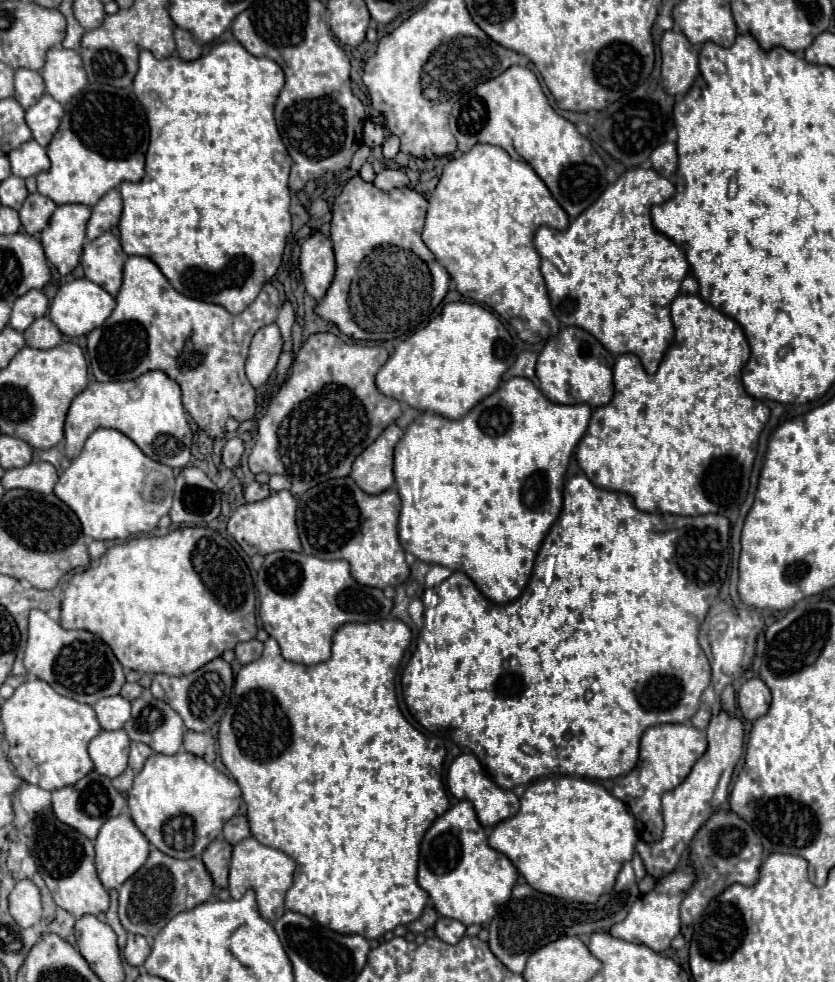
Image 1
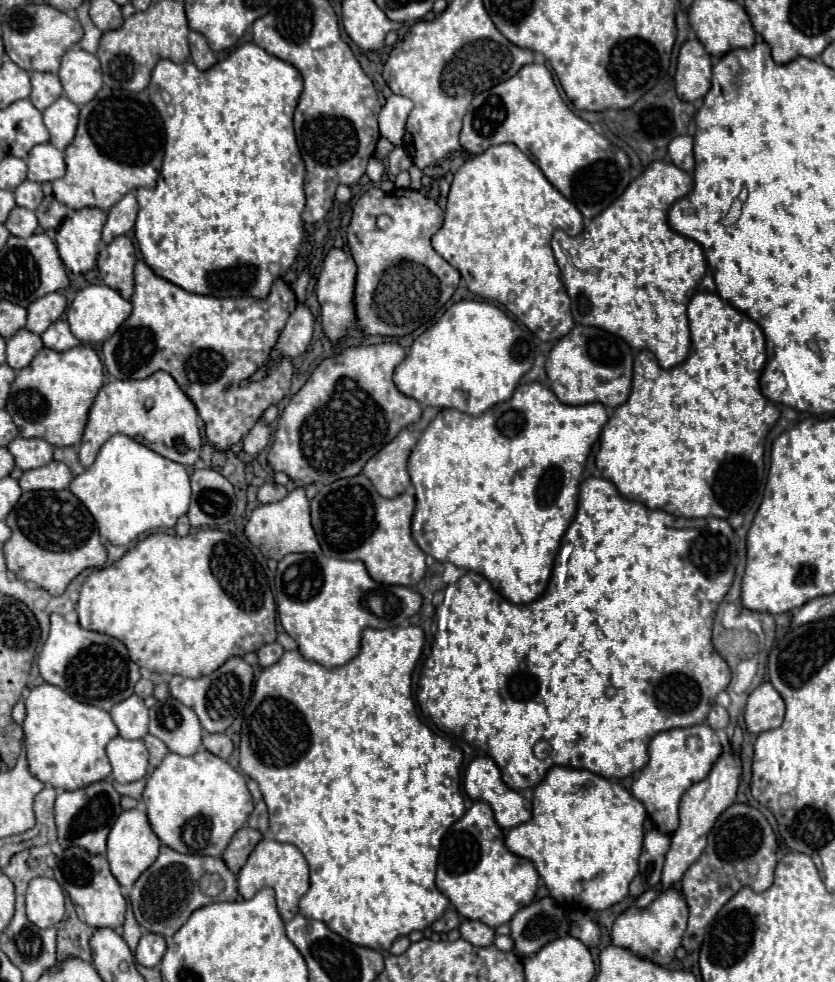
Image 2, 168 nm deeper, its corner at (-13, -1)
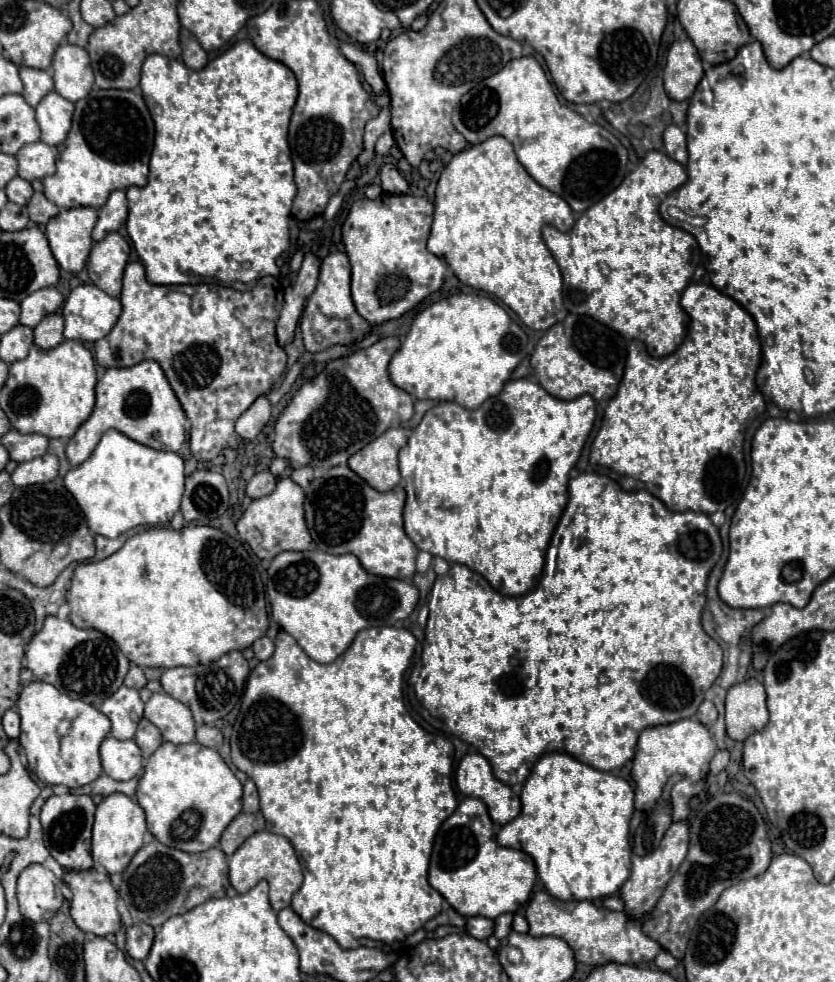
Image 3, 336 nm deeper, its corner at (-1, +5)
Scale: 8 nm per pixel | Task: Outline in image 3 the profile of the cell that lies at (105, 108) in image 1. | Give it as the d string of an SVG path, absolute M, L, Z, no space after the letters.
M93 88L91 94L75 102L73 126L67 140L59 146L57 172L43 180L45 196L61 208L91 206L101 208L113 190L127 190L129 186L145 186L149 174L149 156L153 148L153 120L141 94L133 90L101 90Z

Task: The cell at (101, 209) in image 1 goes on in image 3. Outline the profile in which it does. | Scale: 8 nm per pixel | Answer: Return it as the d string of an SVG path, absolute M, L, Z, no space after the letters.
M123 190L111 192L105 206L99 208L99 220L93 228L93 240L105 238L109 232L117 232L127 220L127 198Z

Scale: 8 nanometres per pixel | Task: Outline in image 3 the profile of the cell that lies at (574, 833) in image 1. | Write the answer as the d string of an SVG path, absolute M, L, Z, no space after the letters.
M545 754L521 792L521 816L501 826L497 842L533 856L537 874L557 900L597 900L617 894L631 874L629 822L633 788L625 778L579 762L571 754Z

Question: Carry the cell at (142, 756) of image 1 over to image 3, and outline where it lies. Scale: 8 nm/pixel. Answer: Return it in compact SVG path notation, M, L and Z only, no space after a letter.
M143 718L143 720L139 722L139 726L137 726L135 742L137 742L137 746L141 748L143 756L149 758L149 756L159 748L159 744L163 742L163 738L161 738L161 732L157 730L157 726L153 726L149 720Z

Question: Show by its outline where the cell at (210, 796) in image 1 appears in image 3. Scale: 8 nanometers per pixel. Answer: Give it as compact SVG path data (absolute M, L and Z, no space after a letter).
M163 742L155 754L147 760L145 774L139 778L137 800L147 816L147 830L165 846L183 850L183 852L203 852L219 844L219 838L227 824L241 812L243 784L225 764L225 760L207 746L199 746L199 742L189 742L175 746L171 742Z

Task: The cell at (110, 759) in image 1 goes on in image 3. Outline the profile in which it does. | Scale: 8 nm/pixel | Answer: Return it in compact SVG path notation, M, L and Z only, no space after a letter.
M107 736L101 744L103 772L113 780L131 780L141 770L141 750L133 740Z

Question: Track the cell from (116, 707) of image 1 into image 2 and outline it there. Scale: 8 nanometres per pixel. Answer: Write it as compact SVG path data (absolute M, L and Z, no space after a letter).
M129 696L127 700L111 708L111 718L119 728L119 736L127 740L137 740L147 734L147 708L139 696Z

